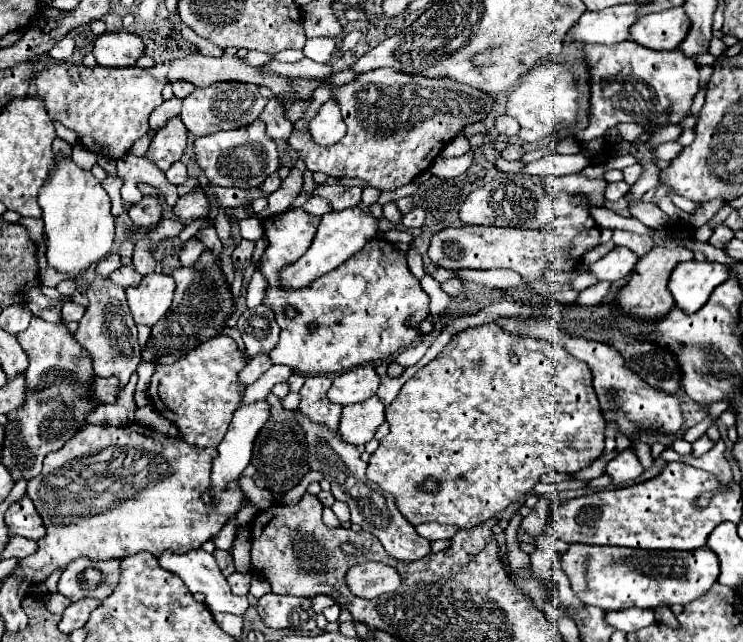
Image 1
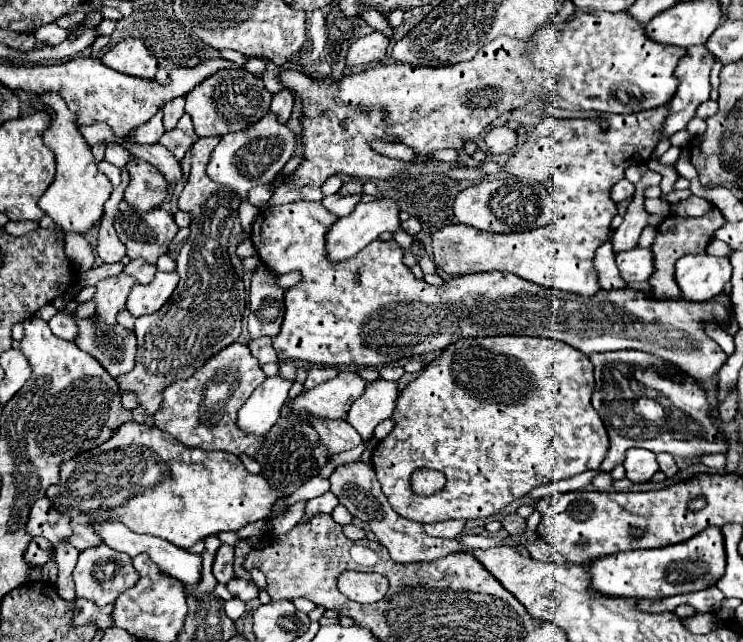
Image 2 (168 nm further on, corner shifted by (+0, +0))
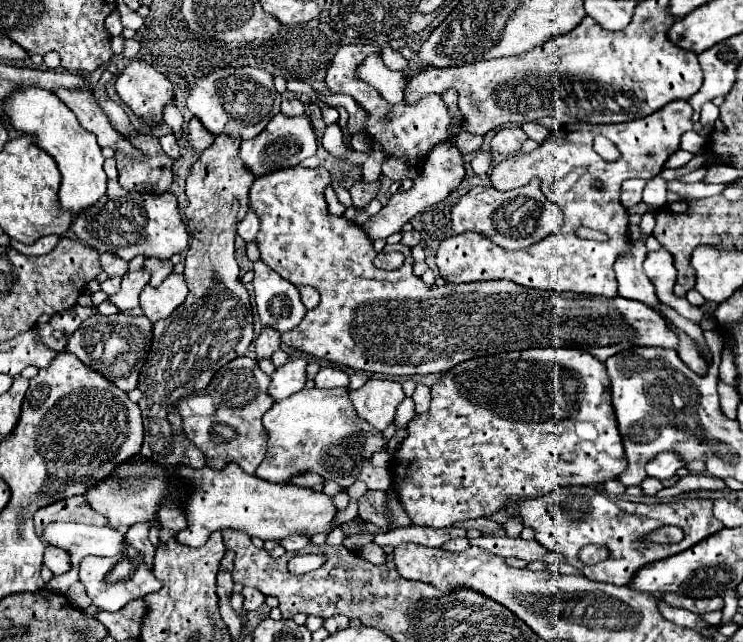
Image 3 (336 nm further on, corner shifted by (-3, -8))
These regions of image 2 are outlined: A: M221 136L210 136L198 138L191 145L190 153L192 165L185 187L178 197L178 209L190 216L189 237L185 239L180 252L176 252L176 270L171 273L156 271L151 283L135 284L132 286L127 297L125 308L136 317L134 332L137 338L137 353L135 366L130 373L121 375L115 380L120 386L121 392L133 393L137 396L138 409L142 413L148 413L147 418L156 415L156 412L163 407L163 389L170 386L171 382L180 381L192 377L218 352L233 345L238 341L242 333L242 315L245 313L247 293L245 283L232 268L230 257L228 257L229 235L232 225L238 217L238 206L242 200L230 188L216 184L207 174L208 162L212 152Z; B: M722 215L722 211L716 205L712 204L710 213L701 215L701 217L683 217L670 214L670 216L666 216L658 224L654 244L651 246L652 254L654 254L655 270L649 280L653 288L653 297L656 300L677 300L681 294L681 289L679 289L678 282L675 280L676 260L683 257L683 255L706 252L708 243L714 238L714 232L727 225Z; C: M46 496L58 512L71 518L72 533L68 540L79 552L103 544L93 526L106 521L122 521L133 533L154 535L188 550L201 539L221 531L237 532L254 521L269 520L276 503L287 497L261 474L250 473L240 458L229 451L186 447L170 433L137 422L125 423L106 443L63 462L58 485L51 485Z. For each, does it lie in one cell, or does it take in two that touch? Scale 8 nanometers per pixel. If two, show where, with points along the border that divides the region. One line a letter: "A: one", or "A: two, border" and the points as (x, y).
A: two, border (175, 270), (179, 280), (165, 303), (156, 311), (141, 314), (137, 318)
B: one
C: one

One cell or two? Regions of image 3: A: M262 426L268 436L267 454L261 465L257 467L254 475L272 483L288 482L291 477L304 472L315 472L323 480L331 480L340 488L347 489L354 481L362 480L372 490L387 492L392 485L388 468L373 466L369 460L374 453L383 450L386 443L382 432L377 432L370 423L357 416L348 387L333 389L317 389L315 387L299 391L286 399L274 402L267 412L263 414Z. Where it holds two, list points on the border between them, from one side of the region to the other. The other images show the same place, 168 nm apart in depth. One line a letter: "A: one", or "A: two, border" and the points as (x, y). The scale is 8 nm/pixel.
A: one

